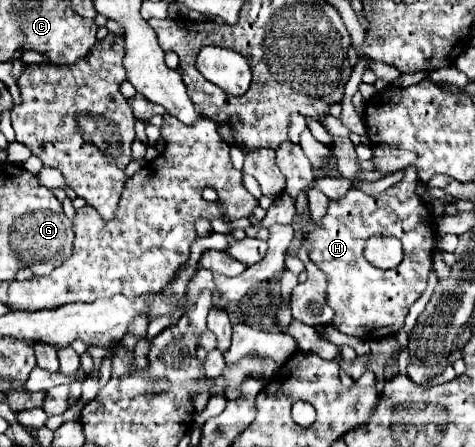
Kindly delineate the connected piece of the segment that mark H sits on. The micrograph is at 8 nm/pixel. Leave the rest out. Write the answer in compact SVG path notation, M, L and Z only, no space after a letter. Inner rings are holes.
M405 168L405 178L375 198L351 188L343 198L329 202L327 214L319 222L303 226L303 234L311 234L313 240L309 258L327 276L327 304L335 310L331 322L335 330L363 340L395 336L405 326L409 306L425 292L437 228L429 204L415 192L417 182L415 168ZM375 234L401 240L403 260L399 266L381 270L363 256L367 238Z

